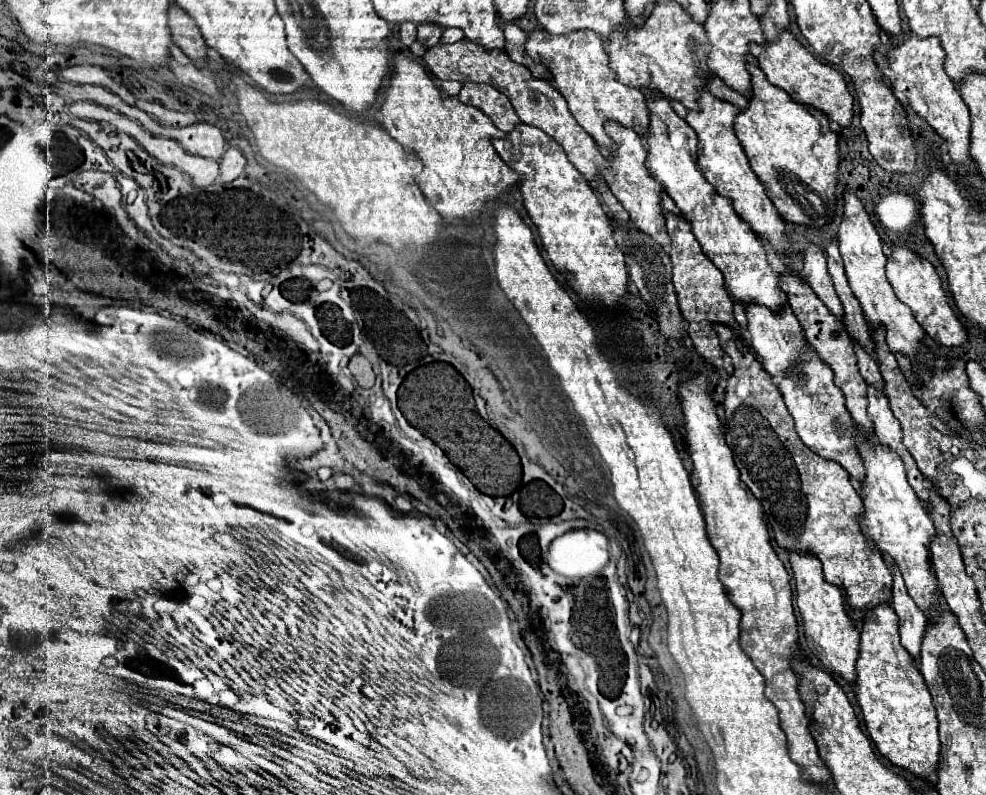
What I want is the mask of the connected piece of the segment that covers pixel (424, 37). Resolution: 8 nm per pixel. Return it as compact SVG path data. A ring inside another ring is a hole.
M418 24L418 40L424 42L424 46L436 46L440 42L440 36L442 36L442 28L436 26L436 24Z

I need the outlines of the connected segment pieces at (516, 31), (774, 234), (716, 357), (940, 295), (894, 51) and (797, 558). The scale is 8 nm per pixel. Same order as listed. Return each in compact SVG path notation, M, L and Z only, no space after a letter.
M504 22L504 38L506 38L506 52L510 54L510 58L514 62L524 64L526 68L530 68L530 72L534 76L544 76L542 64L534 64L532 56L524 50L526 32L522 28L518 28L516 22Z
M700 88L700 100L698 100L698 108L696 110L688 110L686 114L686 122L694 128L696 136L698 136L698 166L702 168L702 174L706 176L706 180L710 180L710 184L716 188L718 194L724 194L726 198L732 200L734 210L738 212L738 216L742 220L746 220L752 228L752 232L768 238L768 242L780 250L780 252L788 252L790 250L790 242L784 236L784 222L780 218L780 214L776 212L774 204L770 202L770 198L766 196L764 186L760 184L758 176L752 172L744 148L740 146L736 134L734 134L734 118L736 118L738 108L732 102L720 100L718 96L710 94L706 88Z
M662 210L664 218L666 218L666 230L670 234L672 240L672 250L670 250L670 260L674 266L672 272L672 282L678 294L678 304L680 304L680 312L684 316L684 320L688 320L690 328L688 328L688 336L694 342L694 348L716 368L718 366L726 366L728 374L730 374L730 358L728 354L722 350L716 332L712 332L712 324L720 322L720 324L728 324L732 328L738 328L734 316L732 316L732 298L726 290L722 272L712 264L712 260L708 256L704 256L702 246L698 244L698 240L694 238L692 230L690 230L690 222L682 216L682 214L672 214L668 210Z
M892 246L892 254L886 260L886 276L898 296L898 300L902 300L906 306L912 308L914 318L918 320L918 324L926 330L926 334L942 344L942 346L962 346L966 342L966 330L960 324L960 320L956 318L956 314L952 312L948 298L942 290L942 282L934 270L934 266L922 258L916 256L910 248L906 246Z
M904 32L904 40L890 48L890 54L878 54L876 64L896 92L904 94L912 108L928 120L928 124L948 140L948 152L956 166L964 166L970 160L970 114L968 106L960 98L956 84L948 80L944 72L944 50L936 36L918 38L914 32Z
M794 552L790 554L790 564L796 578L796 602L802 614L804 632L808 636L808 644L812 652L820 658L820 662L834 674L844 676L846 680L856 680L856 658L858 658L858 644L860 644L860 632L856 630L856 624L850 620L846 608L844 608L844 596L842 590L836 584L828 584L822 574L822 564L816 556Z

